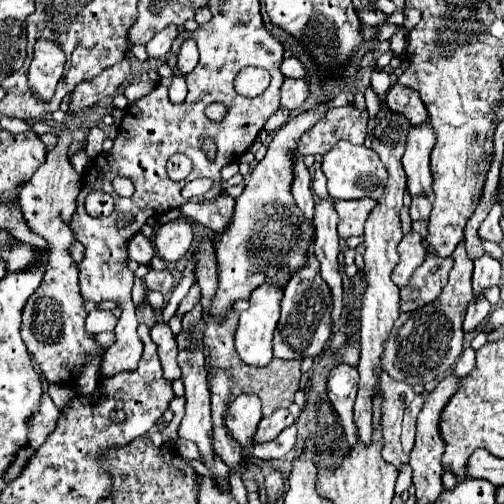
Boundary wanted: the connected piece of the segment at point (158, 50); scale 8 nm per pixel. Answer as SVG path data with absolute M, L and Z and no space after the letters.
M173 24L167 26L165 30L157 32L157 34L149 40L149 44L147 44L149 58L163 58L163 56L167 56L175 38L177 38L177 26L173 26Z

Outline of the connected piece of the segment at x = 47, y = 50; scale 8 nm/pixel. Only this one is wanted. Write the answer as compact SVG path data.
M37 40L35 54L28 68L28 84L41 100L49 100L55 92L65 68L65 52L51 40Z

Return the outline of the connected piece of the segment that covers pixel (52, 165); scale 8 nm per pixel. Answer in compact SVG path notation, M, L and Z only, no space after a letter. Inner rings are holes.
M61 128L57 132L55 148L47 152L47 160L37 168L19 194L19 206L29 228L49 242L45 276L21 312L21 338L49 384L73 384L79 378L81 368L87 364L87 356L101 358L105 354L105 348L101 348L95 342L95 336L85 330L87 312L79 294L79 270L67 252L75 242L67 220L75 212L75 198L81 190L81 176L73 170L67 154L71 142L73 132L69 128Z

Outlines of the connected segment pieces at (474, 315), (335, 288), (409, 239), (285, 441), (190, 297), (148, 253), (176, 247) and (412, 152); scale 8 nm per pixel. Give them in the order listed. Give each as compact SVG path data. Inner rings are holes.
M481 298L481 302L471 302L467 306L467 314L463 320L463 332L471 332L479 328L481 322L489 316L489 312L491 312L491 304L485 298Z
M319 200L315 206L315 256L321 264L321 278L331 288L333 310L331 310L331 326L337 324L343 312L343 286L339 272L339 236L337 236L337 212L331 202Z
M409 232L401 238L401 242L397 246L397 252L399 252L401 260L395 266L395 270L391 274L391 280L401 288L401 286L405 286L405 282L409 282L413 270L417 266L421 266L421 262L425 262L427 250L423 246L423 238L417 232Z
M285 428L273 442L267 442L265 446L253 446L253 456L257 460L277 460L283 458L295 444L295 436L297 436L297 428Z
M193 284L191 290L189 290L189 294L181 300L181 304L179 304L179 308L177 308L177 316L179 316L179 318L183 318L183 316L201 300L201 298L199 298L199 296L201 296L199 292L201 292L201 288L197 288L197 286Z
M141 232L135 234L133 240L129 240L129 260L135 260L137 264L151 266L151 258L155 256L155 248L151 248L151 240L145 238Z
M179 216L179 218L159 226L153 240L155 240L155 246L157 246L157 254L163 260L177 262L191 248L191 242L193 242L191 222L185 216Z
M429 122L415 124L413 130L409 130L409 136L405 140L405 154L403 154L403 168L407 174L407 188L411 196L431 194L433 174L429 166L429 154L433 150L435 142L435 130Z

